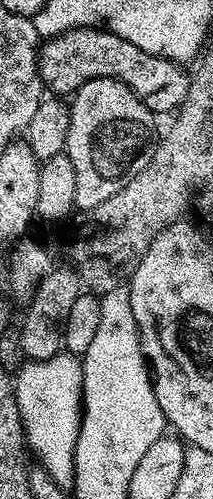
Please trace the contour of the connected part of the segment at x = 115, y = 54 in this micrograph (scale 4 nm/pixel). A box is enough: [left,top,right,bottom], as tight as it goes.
[37,28,191,115]

